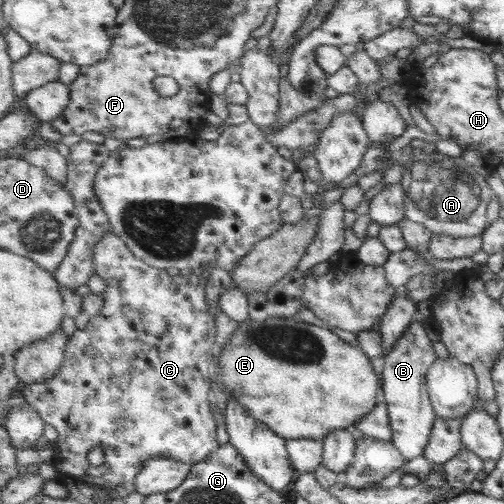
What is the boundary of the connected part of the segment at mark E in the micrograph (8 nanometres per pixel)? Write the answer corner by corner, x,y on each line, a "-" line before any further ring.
249,318
246,322
238,322
237,330
233,333
231,340
222,347
222,351
214,360
220,366
218,372
220,373
220,382
224,385
226,391
230,394
230,398
234,396
240,403
248,408
248,411
253,415
253,418
269,425
276,433
279,433
285,439
313,439
323,440
325,436
337,429
345,429
351,424
358,424
358,422
371,412
378,402
382,400
381,390
383,380
379,365
371,359
368,353
363,352
363,349
357,346
351,346
341,340
337,334
327,329
327,326
322,327
316,324
309,324
305,321
298,321
295,319
274,318
267,319
263,322
257,322

